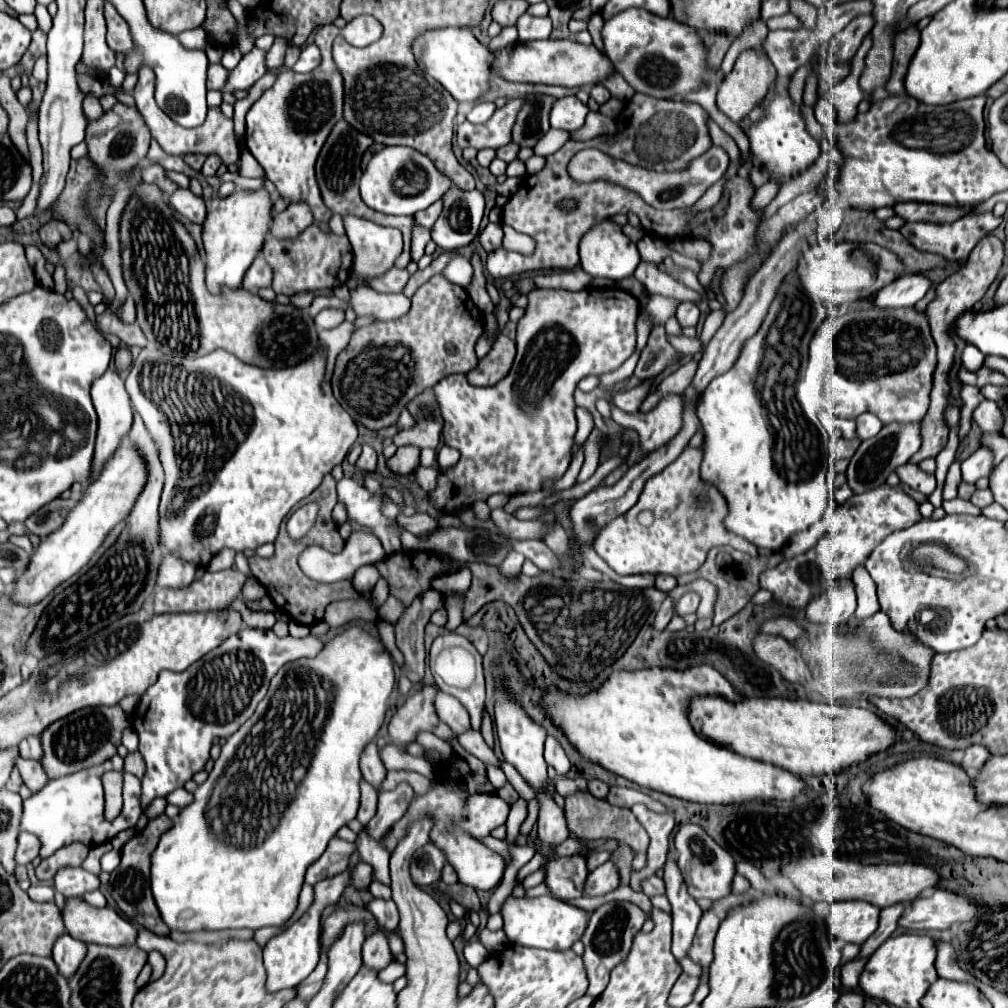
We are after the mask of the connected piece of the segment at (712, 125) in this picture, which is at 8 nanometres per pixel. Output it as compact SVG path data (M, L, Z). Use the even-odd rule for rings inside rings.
M711 117L708 119L708 129L713 145L722 146L733 162L738 162L741 158L740 150L734 140L724 132Z

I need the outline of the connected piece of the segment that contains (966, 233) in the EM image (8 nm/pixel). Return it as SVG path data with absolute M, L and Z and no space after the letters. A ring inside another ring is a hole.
M970 212L966 214L964 218L956 220L956 222L950 222L950 224L934 224L934 222L908 222L900 228L900 232L904 234L904 238L916 246L918 250L924 250L924 252L932 252L932 254L940 254L944 256L946 260L950 262L958 262L958 264L964 264L968 254L972 252L972 248L978 244L978 240L986 234L990 234L994 228L1000 226L1000 218L996 218L992 212L984 212L984 214L978 214L978 212Z

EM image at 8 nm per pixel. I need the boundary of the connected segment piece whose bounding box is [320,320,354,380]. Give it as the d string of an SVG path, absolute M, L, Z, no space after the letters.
M344 320L340 326L336 326L332 330L322 330L320 332L320 342L326 346L326 354L328 354L326 380L330 380L332 370L334 370L334 360L336 360L338 352L344 350L344 346L348 344L352 332L354 332L354 322L348 322L348 320Z

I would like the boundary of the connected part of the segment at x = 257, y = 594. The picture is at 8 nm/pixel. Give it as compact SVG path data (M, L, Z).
M248 580L244 590L242 590L242 596L248 600L248 602L256 602L256 600L262 600L264 596L268 596L268 590L258 582L258 580Z

